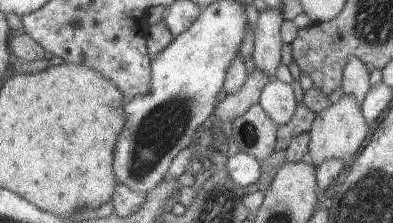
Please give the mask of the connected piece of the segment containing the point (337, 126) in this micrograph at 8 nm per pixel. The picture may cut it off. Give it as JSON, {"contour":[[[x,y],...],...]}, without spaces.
{"contour":[[[340,96],[337,102],[314,116],[308,132],[309,144],[306,152],[311,168],[316,169],[325,160],[343,160],[346,154],[353,156],[363,146],[363,140],[367,136],[367,124],[359,108],[353,96]]]}

